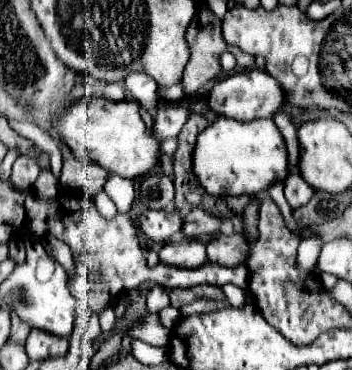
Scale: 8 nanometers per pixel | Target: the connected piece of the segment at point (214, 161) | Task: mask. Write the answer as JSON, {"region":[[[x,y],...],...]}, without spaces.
{"region":[[[219,117],[199,137],[193,149],[193,173],[213,197],[257,195],[273,181],[287,177],[287,149],[271,119],[237,121]]]}

